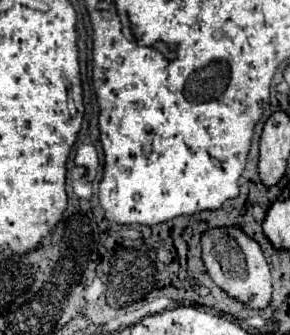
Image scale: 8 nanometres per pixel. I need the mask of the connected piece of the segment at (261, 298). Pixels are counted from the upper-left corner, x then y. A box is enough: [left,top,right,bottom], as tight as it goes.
[203,226,271,310]

